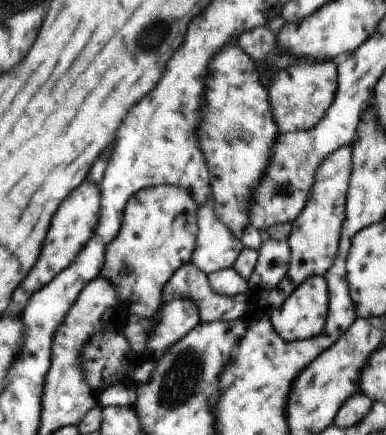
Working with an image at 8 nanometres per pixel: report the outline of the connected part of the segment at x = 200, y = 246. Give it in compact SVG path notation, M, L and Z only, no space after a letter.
M212 198L197 208L196 224L195 247L190 263L206 274L232 267L244 246L215 217Z

